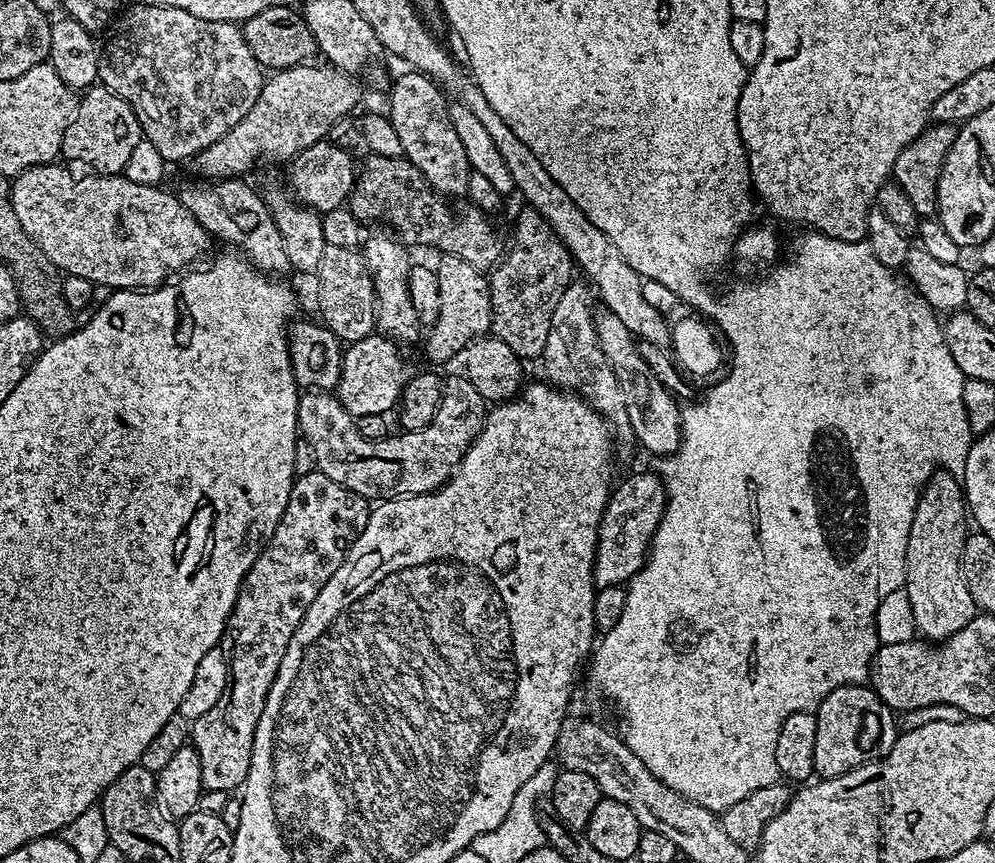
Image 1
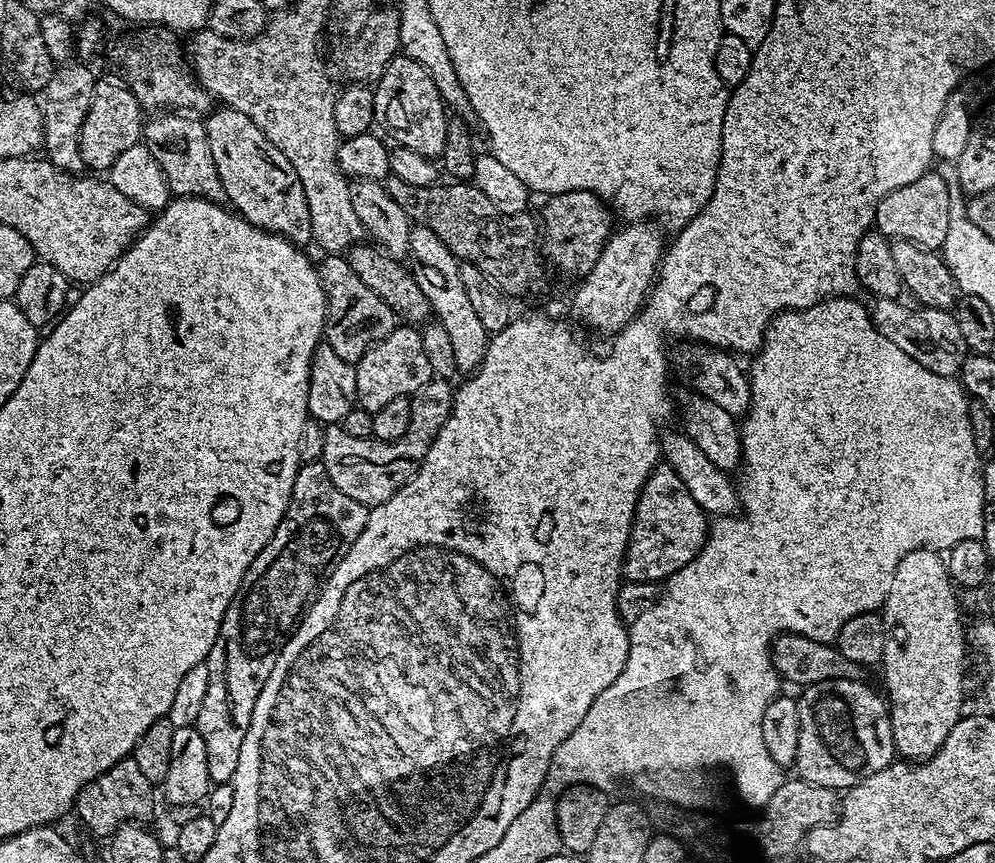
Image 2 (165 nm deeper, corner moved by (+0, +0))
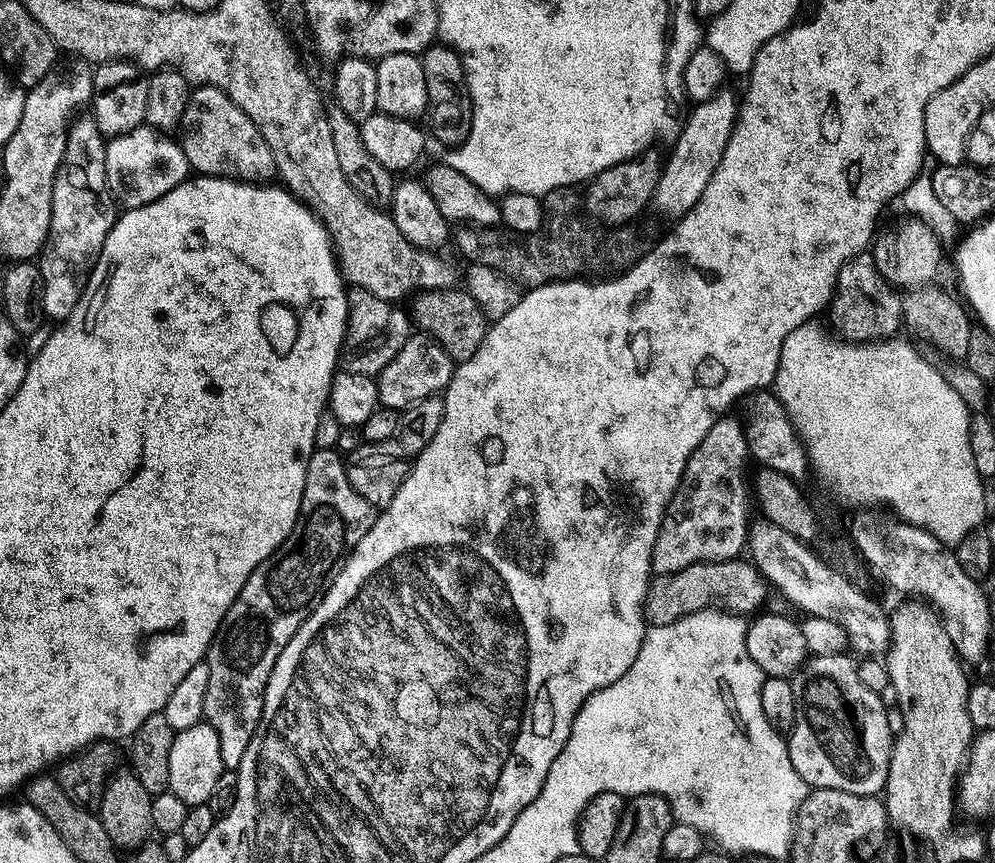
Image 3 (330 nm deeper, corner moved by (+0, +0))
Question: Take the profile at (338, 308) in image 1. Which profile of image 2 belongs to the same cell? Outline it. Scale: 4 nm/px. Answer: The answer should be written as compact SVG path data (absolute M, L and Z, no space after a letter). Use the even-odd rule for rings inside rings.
M328 254L323 257L324 261L319 261L318 271L320 274L320 284L324 288L324 297L328 300L328 318L326 321L326 343L334 346L342 358L356 362L362 358L363 354L372 344L376 344L380 339L386 338L398 325L396 312L390 308L379 297L374 290L366 286L362 279L358 278L354 270L351 269L350 262L340 254Z

